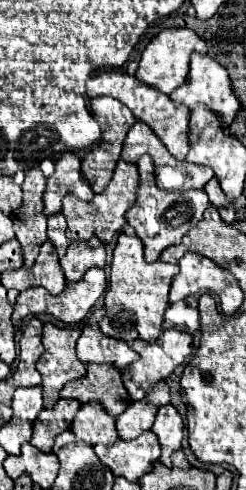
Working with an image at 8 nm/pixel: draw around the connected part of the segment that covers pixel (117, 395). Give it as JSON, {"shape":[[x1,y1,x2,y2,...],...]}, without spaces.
{"shape":[[87,365,87,375,79,381,67,383,59,395,79,399,81,403,97,401,113,417,121,415,129,405,127,391,119,379,119,371,113,365]]}

